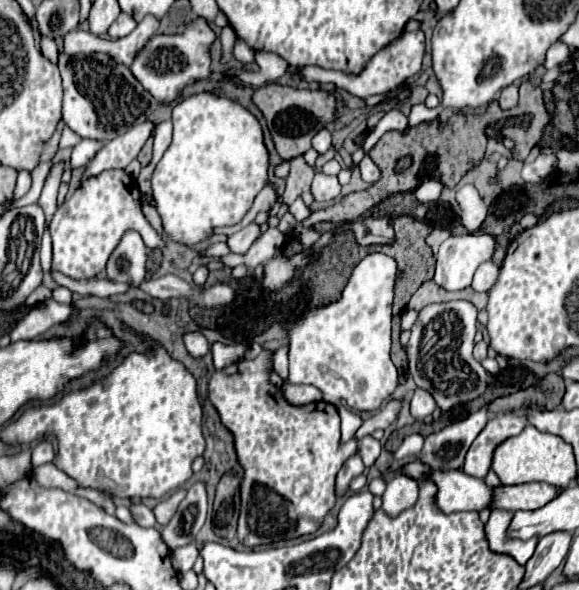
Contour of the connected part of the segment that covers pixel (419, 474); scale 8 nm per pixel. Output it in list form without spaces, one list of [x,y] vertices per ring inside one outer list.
[[[416,460],[416,462],[408,464],[402,472],[404,472],[406,476],[410,476],[410,478],[418,480],[418,482],[424,482],[424,474],[428,474],[428,466],[424,466],[420,460]]]

